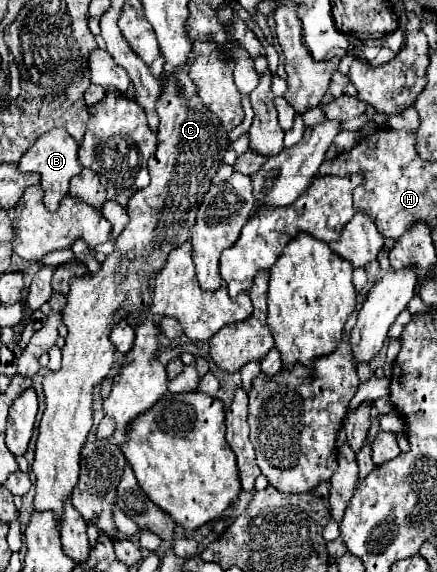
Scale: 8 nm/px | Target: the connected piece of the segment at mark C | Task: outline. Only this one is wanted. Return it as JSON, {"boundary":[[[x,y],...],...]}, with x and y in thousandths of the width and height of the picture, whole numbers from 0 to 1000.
{"boundary":[[[439,93],[435,107],[380,138],[380,152],[371,149],[371,166],[362,173],[362,260],[339,278],[348,316],[297,348],[297,390],[265,418],[261,442],[243,449],[224,477],[174,484],[160,495],[156,530],[142,544],[146,568],[156,572],[151,607],[142,610],[142,642],[133,649],[110,649],[96,663],[105,719],[92,736],[73,813],[82,834],[78,893],[119,893],[133,918],[142,914],[146,879],[165,869],[165,858],[178,848],[183,788],[211,750],[215,677],[252,656],[261,635],[265,614],[247,593],[256,568],[343,533],[339,484],[362,477],[375,467],[384,442],[430,418],[462,344],[503,292],[503,264],[526,253],[522,233],[508,229],[499,208],[490,208],[467,187],[430,135],[430,121],[453,96],[462,93]]]}

